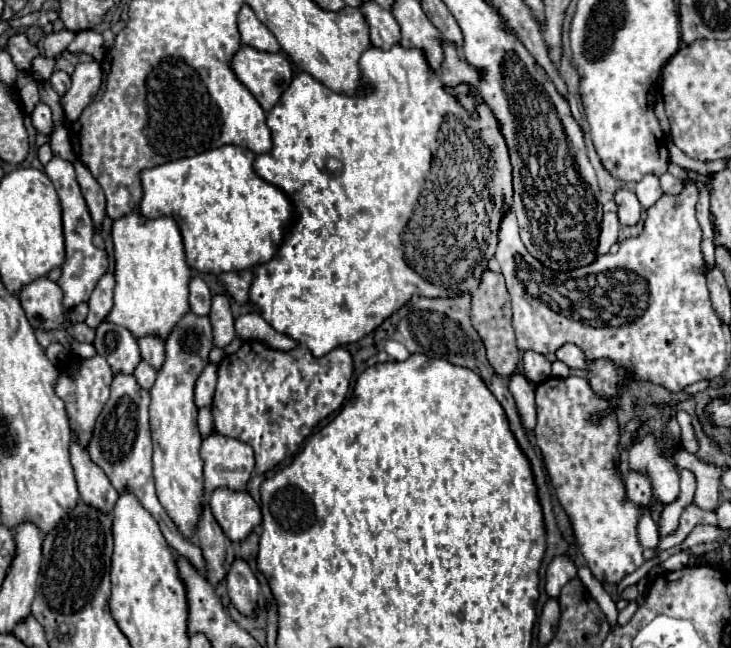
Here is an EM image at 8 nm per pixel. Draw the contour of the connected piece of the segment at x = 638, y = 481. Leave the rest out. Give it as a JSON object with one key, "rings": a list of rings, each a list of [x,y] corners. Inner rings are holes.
{"rings":[[[629,472],[625,478],[625,500],[635,504],[651,504],[649,480],[645,480],[645,476],[633,476],[633,472]]]}

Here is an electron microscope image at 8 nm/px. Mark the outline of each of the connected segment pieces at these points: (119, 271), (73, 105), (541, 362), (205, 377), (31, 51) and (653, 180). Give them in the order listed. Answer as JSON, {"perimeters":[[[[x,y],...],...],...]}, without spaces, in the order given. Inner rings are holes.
{"perimeters":[[[[131,212],[113,222],[115,244],[115,302],[105,322],[127,328],[137,340],[157,336],[167,340],[175,324],[189,312],[191,268],[185,264],[183,240],[177,222],[169,216],[145,220]]],[[[87,62],[87,64],[77,64],[73,76],[71,76],[71,88],[69,92],[61,98],[63,112],[67,114],[69,122],[75,122],[83,108],[95,98],[103,82],[103,72],[99,62]]],[[[525,352],[523,354],[523,372],[525,372],[527,380],[531,380],[533,384],[541,384],[543,380],[547,380],[551,376],[551,362],[547,362],[547,358],[543,354]]],[[[207,364],[205,370],[201,372],[201,376],[197,378],[197,384],[195,384],[195,404],[197,404],[197,408],[211,406],[215,382],[217,382],[217,366]]],[[[25,34],[11,36],[11,40],[7,44],[7,50],[9,50],[9,54],[11,54],[11,58],[13,58],[13,62],[15,62],[15,66],[19,70],[29,70],[31,68],[31,60],[35,56],[39,56],[39,50],[33,44],[29,44]]],[[[645,176],[643,180],[639,180],[635,184],[635,194],[637,194],[637,198],[645,210],[651,208],[663,196],[663,190],[659,186],[659,178],[657,176]]]]}

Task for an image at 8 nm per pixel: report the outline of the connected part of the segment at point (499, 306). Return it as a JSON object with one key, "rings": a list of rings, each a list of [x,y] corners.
{"rings":[[[485,270],[481,274],[479,286],[471,294],[471,322],[483,340],[491,368],[501,378],[511,378],[517,370],[519,350],[515,346],[515,334],[513,334],[513,326],[511,326],[511,298],[505,288],[503,274],[497,274],[491,270]]]}

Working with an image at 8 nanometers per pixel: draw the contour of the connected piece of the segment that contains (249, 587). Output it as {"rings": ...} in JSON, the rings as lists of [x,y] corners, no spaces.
{"rings":[[[235,560],[227,574],[227,592],[233,606],[247,618],[255,614],[259,582],[245,560]]]}

